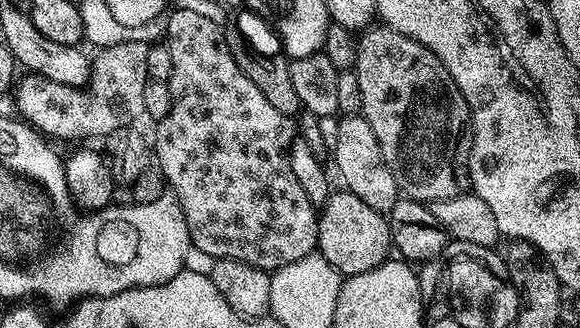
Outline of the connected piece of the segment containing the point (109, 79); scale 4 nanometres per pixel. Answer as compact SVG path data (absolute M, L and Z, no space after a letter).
M126 41L100 48L96 53L99 54L94 54L93 57L89 88L74 89L68 85L53 83L44 77L24 76L24 81L22 78L17 85L22 118L48 138L99 137L103 139L108 133L134 126L135 120L144 116L145 87L149 80L148 42Z

